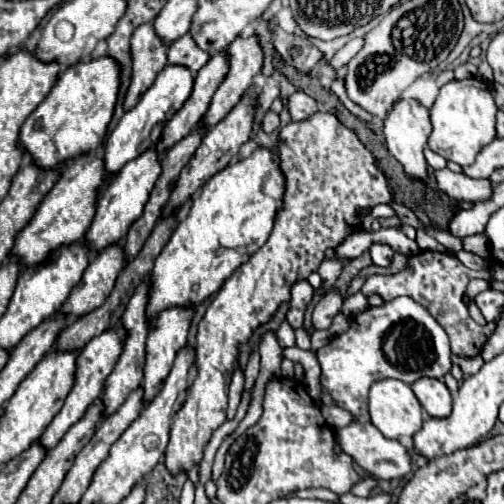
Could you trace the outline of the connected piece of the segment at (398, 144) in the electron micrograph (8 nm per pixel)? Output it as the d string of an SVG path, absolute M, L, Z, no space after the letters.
M402 100L402 102L398 102L392 108L392 112L388 114L386 124L384 124L384 138L386 138L386 146L388 146L390 154L402 164L402 168L404 168L408 178L424 182L424 184L428 184L428 180L430 180L428 164L426 164L426 158L424 158L424 146L428 142L430 130L432 130L430 114L416 100Z

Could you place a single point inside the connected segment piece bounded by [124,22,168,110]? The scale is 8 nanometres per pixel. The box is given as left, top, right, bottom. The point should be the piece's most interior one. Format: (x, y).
(149, 56)

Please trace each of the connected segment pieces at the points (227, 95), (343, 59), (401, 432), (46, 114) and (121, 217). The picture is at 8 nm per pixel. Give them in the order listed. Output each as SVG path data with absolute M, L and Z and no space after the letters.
M238 36L228 46L228 54L230 54L230 72L216 90L210 108L200 124L206 126L218 124L240 102L242 94L248 90L254 76L262 70L264 52L258 36L248 36L248 38Z
M354 38L354 40L350 40L334 58L332 58L332 66L334 68L340 68L340 66L344 66L352 56L356 56L360 50L362 50L362 46L364 46L364 38Z
M378 380L370 388L370 418L384 438L410 438L422 428L422 406L402 380Z
M100 56L100 58L92 58L88 62L78 62L60 72L60 78L54 84L54 88L50 90L50 94L30 114L30 118L24 122L24 126L20 130L20 146L34 158L36 164L40 164L44 168L54 168L60 162L68 162L78 154L94 150L102 142L102 138L106 136L108 124L112 120L112 114L114 114L114 106L116 106L116 98L118 98L118 90L120 90L120 72L122 72L122 68L120 68L118 60L112 56Z
M156 144L152 148L148 148L146 152L142 152L138 158L130 160L118 172L116 180L112 180L108 184L108 188L102 192L100 200L96 202L96 216L92 220L92 226L86 232L86 240L90 242L90 246L94 250L104 250L106 246L120 242L126 236L126 230L132 226L132 222L136 222L142 216L142 210L144 210L144 206L150 198L150 192L154 190L154 184L160 174L162 174L162 158L160 158Z

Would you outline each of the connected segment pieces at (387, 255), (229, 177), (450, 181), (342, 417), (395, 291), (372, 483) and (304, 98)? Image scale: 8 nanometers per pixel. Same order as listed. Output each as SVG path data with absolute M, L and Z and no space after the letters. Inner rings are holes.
M374 244L374 246L370 248L370 254L372 254L372 262L374 262L376 266L388 268L388 266L392 264L394 252L392 252L388 246L384 246L384 244Z
M258 146L248 158L238 160L236 164L230 164L218 174L214 174L206 182L206 186L202 186L198 198L192 200L188 216L178 222L168 244L154 262L150 302L148 302L150 318L154 318L160 310L170 306L198 306L208 296L216 294L218 288L224 284L224 280L268 240L276 214L284 206L284 192L286 192L286 178L280 170L278 152L272 152L272 148Z
M448 168L434 172L434 178L438 188L444 190L450 198L472 202L472 204L486 202L492 198L492 182L486 178L474 180L474 178L468 178L466 174L454 174Z
M322 406L320 410L322 410L322 416L326 418L326 422L328 422L334 430L340 430L340 428L350 426L350 424L356 422L356 416L350 414L348 410L344 410L344 408L338 408L338 406L330 406L330 408L328 408L328 406Z
M424 250L424 252L416 254L416 256L410 256L408 258L408 268L394 274L394 276L370 276L366 280L366 284L362 286L362 294L364 296L378 294L386 302L390 302L394 298L400 298L400 296L412 298L414 302L424 306L430 312L430 316L446 330L454 354L478 356L482 346L486 344L486 340L494 334L496 322L486 322L484 326L480 326L470 318L468 306L464 302L464 292L466 292L468 282L474 280L474 278L492 280L490 270L478 270L476 272L476 270L466 268L458 258L454 258L450 254Z
M368 476L368 478L362 478L360 482L354 484L352 494L356 494L356 496L370 496L370 492L372 492L374 488L378 488L378 482L376 482L376 478Z
M296 92L288 98L288 110L290 110L292 120L302 122L302 120L306 120L312 114L318 112L318 102L312 96L304 94L304 92Z

